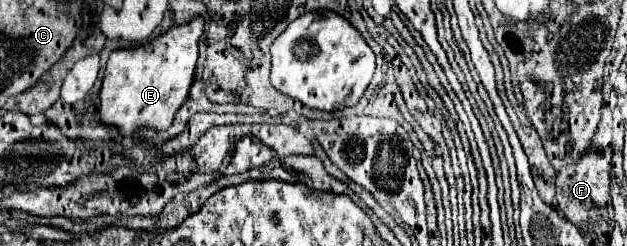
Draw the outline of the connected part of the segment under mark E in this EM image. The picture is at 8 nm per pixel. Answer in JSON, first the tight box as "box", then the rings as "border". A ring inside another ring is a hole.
{"box":[99,17,205,137],"border":[[[195,17],[185,25],[169,27],[163,35],[155,37],[147,45],[113,51],[109,55],[99,91],[101,123],[109,127],[115,125],[125,137],[133,135],[139,129],[169,129],[175,113],[189,97],[203,27],[205,21],[201,17]]]}

